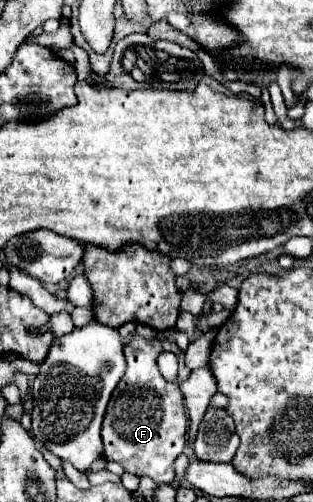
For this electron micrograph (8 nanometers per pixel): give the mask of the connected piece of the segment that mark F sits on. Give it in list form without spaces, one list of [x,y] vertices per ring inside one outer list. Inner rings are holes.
[[[133,336],[123,352],[127,370],[107,404],[101,426],[105,458],[119,462],[129,474],[149,476],[159,486],[171,484],[175,478],[173,462],[183,452],[187,440],[187,412],[179,384],[189,378],[191,370],[183,364],[183,352],[171,340]],[[161,352],[173,352],[179,358],[179,372],[173,382],[167,382],[157,368],[157,356]]]

